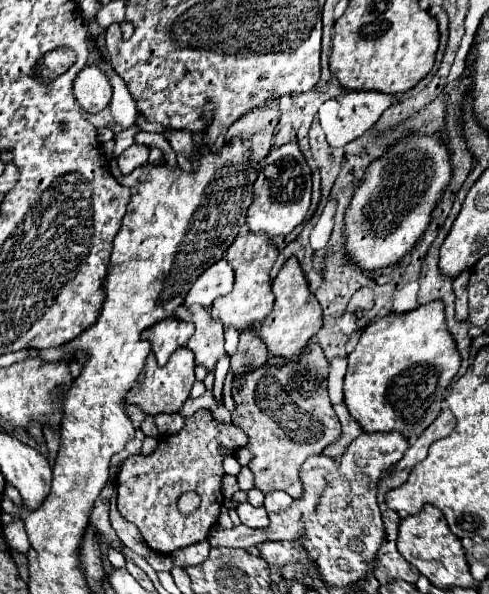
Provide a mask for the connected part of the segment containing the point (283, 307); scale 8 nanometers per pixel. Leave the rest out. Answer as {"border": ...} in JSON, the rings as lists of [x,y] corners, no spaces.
{"border":[[[288,259],[284,267],[278,271],[278,277],[272,283],[272,293],[276,297],[274,311],[270,317],[260,325],[258,337],[266,343],[270,355],[292,359],[302,353],[302,349],[308,345],[308,341],[320,331],[322,327],[322,309],[316,301],[316,297],[308,289],[308,281],[298,265],[296,259]]]}

